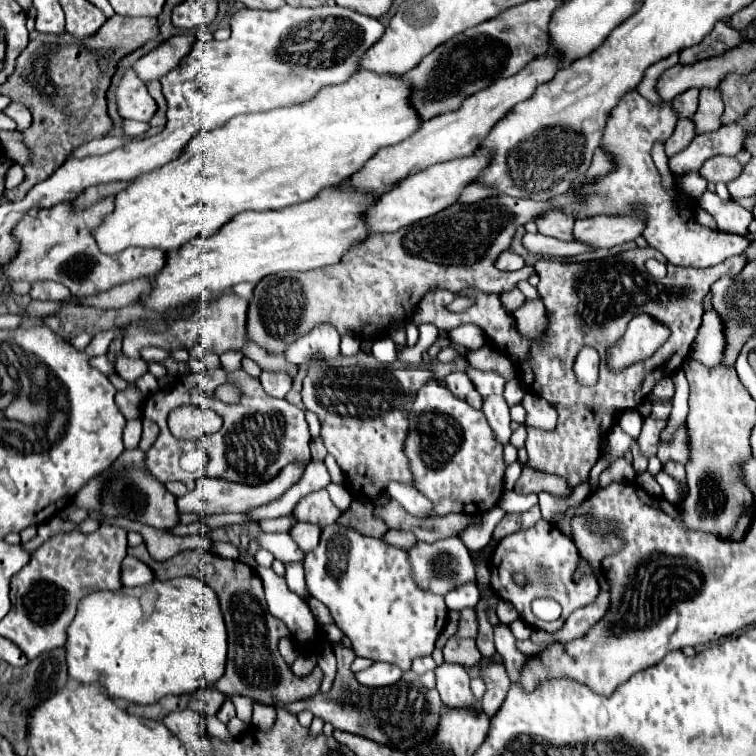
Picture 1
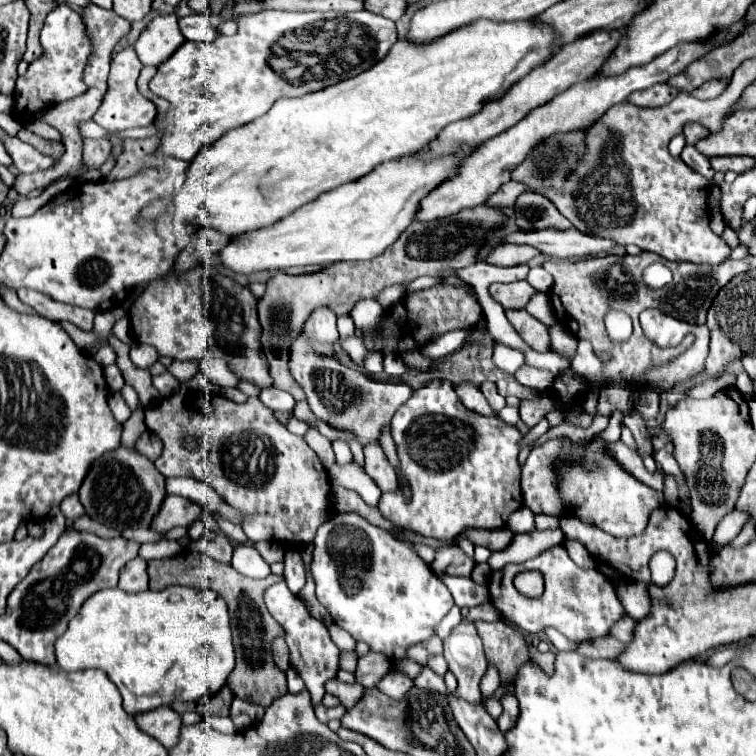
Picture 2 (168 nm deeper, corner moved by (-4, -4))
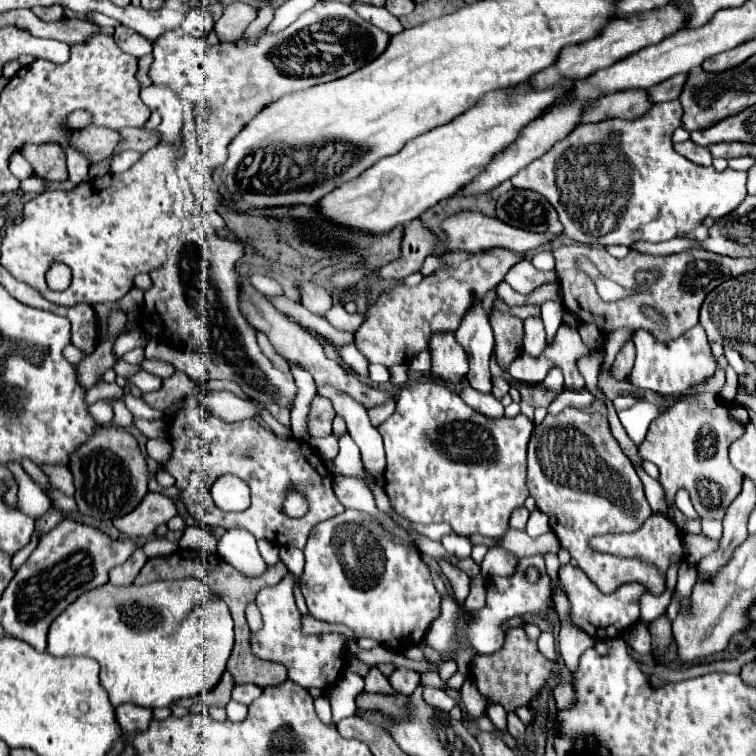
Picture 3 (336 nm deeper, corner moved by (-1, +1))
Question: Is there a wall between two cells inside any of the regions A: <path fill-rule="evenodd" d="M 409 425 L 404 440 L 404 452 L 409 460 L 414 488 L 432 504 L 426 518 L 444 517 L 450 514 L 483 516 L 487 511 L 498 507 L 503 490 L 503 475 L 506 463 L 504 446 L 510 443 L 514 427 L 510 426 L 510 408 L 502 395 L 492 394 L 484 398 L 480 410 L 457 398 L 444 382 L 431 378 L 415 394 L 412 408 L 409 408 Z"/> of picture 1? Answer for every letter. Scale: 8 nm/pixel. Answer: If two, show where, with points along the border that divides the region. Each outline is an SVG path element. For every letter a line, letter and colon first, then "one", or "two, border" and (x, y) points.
A: two, border (479, 410), (486, 418), (496, 439), (503, 446)

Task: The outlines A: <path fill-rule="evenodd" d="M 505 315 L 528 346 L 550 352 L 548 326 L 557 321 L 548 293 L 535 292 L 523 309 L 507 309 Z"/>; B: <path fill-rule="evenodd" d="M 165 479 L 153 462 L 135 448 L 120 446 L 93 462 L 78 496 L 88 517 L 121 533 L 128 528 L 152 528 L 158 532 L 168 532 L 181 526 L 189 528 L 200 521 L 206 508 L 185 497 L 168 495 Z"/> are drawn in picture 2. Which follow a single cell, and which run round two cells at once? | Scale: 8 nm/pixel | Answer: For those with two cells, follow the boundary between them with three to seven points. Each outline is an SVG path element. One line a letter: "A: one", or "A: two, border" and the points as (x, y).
A: two, border (523, 308), (535, 317), (547, 326)
B: two, border (167, 493), (160, 505), (159, 512), (152, 522), (152, 527)

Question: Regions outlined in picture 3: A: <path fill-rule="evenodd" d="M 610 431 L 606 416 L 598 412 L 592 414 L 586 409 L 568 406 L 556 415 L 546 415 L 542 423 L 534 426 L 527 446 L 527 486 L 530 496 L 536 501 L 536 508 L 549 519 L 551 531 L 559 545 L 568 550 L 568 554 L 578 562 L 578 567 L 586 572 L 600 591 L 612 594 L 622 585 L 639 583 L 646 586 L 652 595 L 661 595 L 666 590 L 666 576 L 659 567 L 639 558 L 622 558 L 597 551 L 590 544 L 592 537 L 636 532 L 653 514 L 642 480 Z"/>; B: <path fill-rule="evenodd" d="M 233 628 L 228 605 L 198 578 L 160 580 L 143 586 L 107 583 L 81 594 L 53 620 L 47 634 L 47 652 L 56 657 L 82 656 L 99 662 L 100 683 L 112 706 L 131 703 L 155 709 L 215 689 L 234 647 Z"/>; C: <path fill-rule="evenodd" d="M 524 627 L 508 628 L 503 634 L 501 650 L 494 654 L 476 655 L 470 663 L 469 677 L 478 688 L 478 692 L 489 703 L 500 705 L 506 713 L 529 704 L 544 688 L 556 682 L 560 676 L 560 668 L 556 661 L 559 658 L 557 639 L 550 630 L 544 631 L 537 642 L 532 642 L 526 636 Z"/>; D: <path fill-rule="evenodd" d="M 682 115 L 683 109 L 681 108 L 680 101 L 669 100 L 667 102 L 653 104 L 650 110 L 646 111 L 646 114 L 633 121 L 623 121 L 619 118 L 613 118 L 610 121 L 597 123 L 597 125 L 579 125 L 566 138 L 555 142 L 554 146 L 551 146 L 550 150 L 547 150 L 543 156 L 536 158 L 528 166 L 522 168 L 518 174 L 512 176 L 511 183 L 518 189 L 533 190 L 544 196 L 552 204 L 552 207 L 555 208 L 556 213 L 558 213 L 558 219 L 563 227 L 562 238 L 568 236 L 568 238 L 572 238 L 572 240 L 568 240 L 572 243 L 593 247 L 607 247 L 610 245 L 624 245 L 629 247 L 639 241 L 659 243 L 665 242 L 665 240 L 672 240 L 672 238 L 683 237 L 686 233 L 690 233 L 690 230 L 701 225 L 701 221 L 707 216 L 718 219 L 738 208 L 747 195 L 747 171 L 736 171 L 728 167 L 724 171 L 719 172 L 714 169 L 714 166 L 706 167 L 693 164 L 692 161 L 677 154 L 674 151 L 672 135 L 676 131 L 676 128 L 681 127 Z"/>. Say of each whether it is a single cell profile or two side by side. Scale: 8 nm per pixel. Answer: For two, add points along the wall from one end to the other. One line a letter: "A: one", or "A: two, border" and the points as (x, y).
A: one
B: one
C: two, border (537, 642), (537, 649), (543, 655), (555, 661)
D: one

